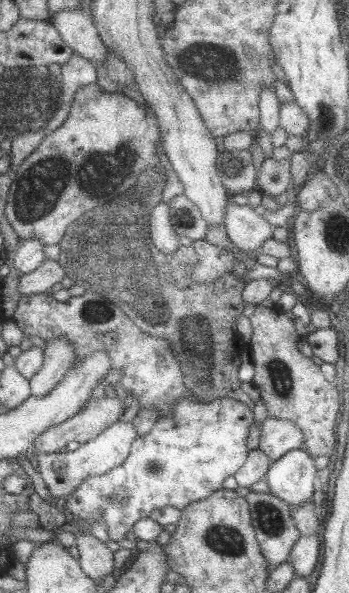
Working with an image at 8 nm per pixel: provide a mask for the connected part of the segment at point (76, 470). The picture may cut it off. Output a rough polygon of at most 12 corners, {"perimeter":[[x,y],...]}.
{"perimeter":[[121,419],[88,443],[38,456],[53,499],[129,458],[137,439]]}

